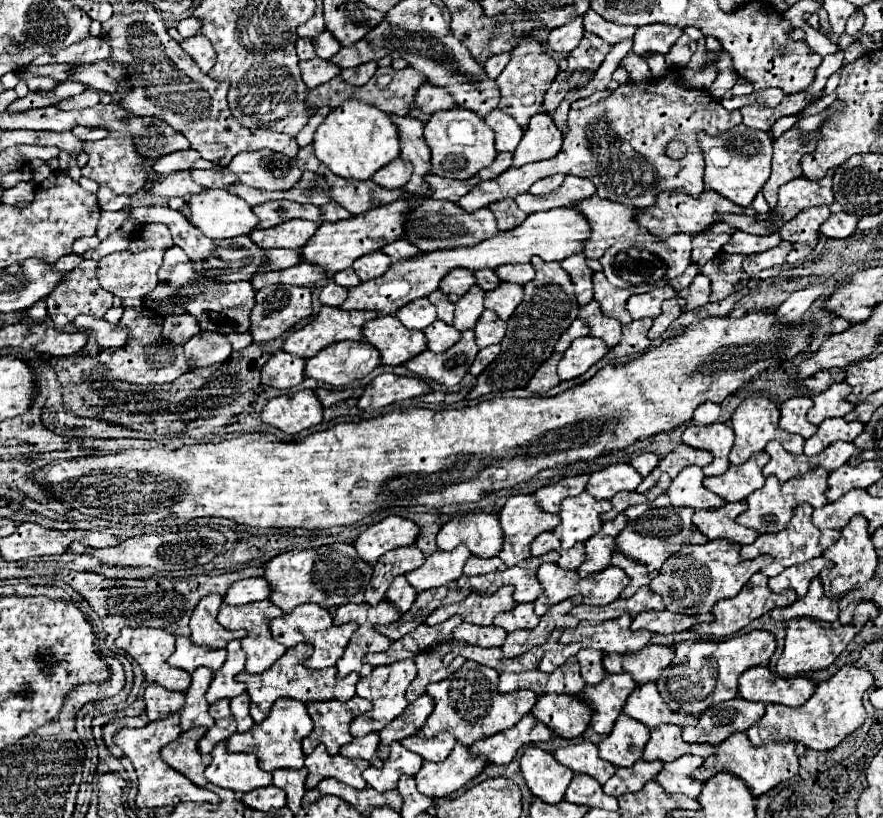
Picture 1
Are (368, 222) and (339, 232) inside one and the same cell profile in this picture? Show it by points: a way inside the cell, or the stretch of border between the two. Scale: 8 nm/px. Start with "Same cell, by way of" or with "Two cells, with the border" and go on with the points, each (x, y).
Same cell, by way of (353, 226)

